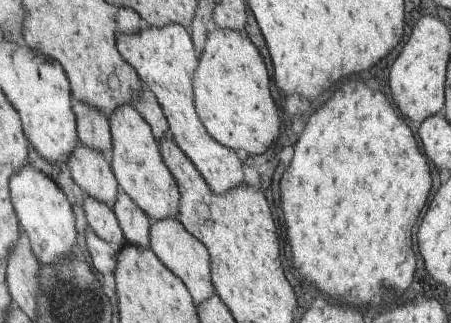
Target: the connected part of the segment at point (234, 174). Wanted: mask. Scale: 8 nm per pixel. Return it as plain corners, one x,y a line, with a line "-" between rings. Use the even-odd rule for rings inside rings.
171,22
161,27
146,27
134,34
118,33
120,54
138,71
141,79
157,96
168,119
174,140
201,170
211,189
219,195
244,183
243,154
219,143
198,116
193,91
199,55
193,35
182,23

